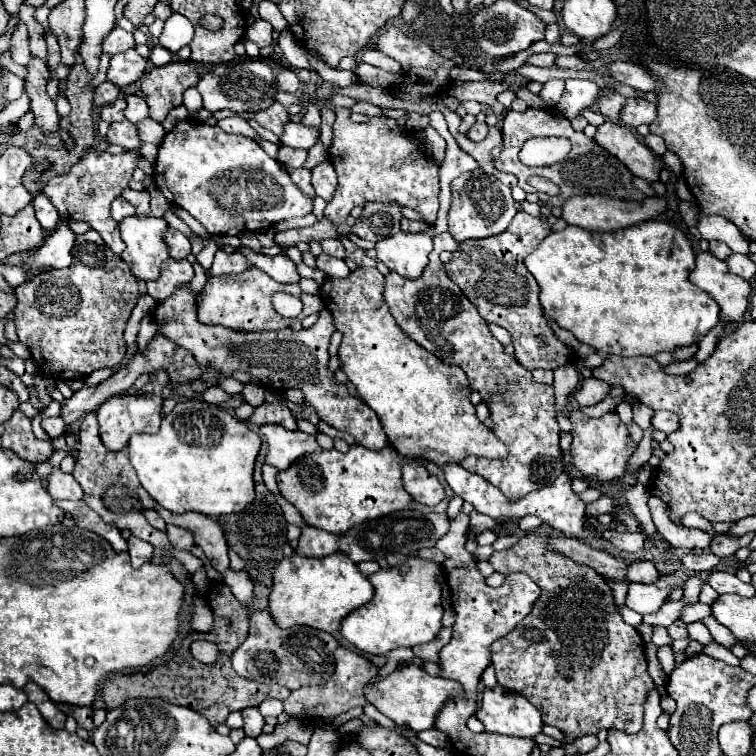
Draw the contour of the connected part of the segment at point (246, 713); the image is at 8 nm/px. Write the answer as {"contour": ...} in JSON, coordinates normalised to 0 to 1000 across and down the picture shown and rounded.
{"contour":[[[323,937],[320,950],[323,950],[325,974],[341,976],[347,971],[347,960],[349,960],[349,947],[344,947],[344,939],[341,937]]]}

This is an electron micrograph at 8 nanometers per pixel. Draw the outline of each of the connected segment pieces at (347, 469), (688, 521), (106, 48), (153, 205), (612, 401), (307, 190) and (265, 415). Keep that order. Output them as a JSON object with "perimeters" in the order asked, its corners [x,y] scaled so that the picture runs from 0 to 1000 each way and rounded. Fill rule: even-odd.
{"perimeters":[[[[476,587],[463,590],[458,601],[447,595],[423,595],[399,603],[381,622],[368,624],[365,635],[370,653],[392,669],[405,693],[444,706],[455,706],[460,698],[479,693],[481,688],[511,683],[534,672],[550,672],[561,677],[590,677],[593,661],[601,656],[601,651],[593,643],[587,643],[590,656],[579,669],[569,672],[548,664],[532,643],[529,603],[519,593],[489,595]]],[[[910,680],[910,683],[905,683],[905,685],[899,688],[899,693],[902,693],[902,696],[910,696],[910,698],[931,701],[931,704],[937,704],[939,709],[944,709],[939,690],[937,690],[937,688],[931,688],[926,680]]],[[[156,34],[135,53],[135,69],[140,69],[140,71],[167,69],[175,61],[177,61],[177,48],[172,42],[156,37]]],[[[198,249],[198,259],[198,283],[201,286],[214,287],[226,274],[225,269],[209,249]]],[[[808,511],[806,521],[795,532],[767,542],[778,552],[792,553],[802,546],[813,544],[816,536],[823,530],[825,516],[821,511]]],[[[392,222],[392,225],[386,225],[384,228],[384,235],[386,235],[386,241],[402,254],[402,257],[407,257],[410,262],[415,262],[418,257],[415,257],[415,249],[413,249],[413,243],[410,243],[410,235],[413,235],[413,225],[407,225],[407,222]]],[[[347,534],[336,542],[336,548],[328,553],[331,561],[347,563],[347,561],[370,561],[378,569],[392,569],[392,553],[386,550],[386,542],[381,537],[362,537],[362,534]]]]}

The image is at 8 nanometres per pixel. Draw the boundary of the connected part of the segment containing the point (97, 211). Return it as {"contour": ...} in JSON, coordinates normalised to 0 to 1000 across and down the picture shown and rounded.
{"contour":[[[122,196],[111,206],[111,212],[106,212],[103,217],[95,220],[95,225],[90,230],[79,230],[79,233],[69,235],[63,241],[63,246],[58,249],[58,257],[74,272],[74,278],[79,280],[79,288],[85,294],[93,294],[93,291],[114,294],[119,302],[132,307],[132,312],[138,315],[143,328],[153,339],[159,339],[164,333],[164,320],[159,315],[156,294],[146,286],[146,270],[148,270],[148,265],[153,265],[159,259],[161,249],[169,246],[177,222],[180,222],[180,201],[127,204],[127,198]]]}

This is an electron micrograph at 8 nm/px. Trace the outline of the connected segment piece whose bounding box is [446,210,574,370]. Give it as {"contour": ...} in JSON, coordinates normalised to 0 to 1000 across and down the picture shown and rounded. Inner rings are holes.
{"contour":[[[688,278],[672,299],[672,307],[664,307],[661,312],[651,312],[646,317],[614,317],[601,333],[598,344],[590,349],[593,365],[598,365],[598,370],[611,381],[619,397],[632,407],[635,418],[643,426],[653,426],[677,442],[683,476],[696,489],[735,489],[746,481],[759,479],[759,466],[738,450],[725,423],[720,421],[712,397],[712,376],[690,347],[693,339],[698,339],[728,307],[730,296]],[[712,444],[720,447],[720,455],[712,452]]]}

